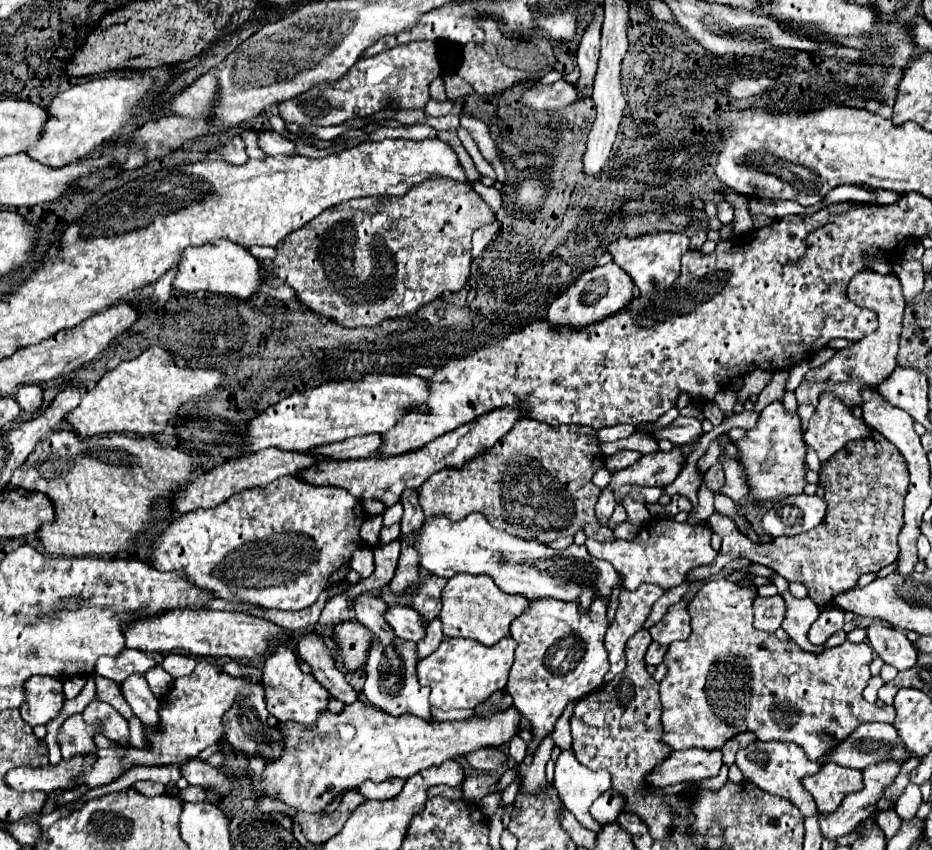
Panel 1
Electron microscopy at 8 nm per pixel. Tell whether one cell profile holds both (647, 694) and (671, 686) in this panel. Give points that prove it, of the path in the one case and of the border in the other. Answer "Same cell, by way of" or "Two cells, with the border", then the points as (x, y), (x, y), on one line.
Two cells, with the border (659, 684), (659, 693), (663, 708), (661, 717), (663, 726), (662, 741), (663, 743), (665, 743), (665, 745), (668, 745), (668, 748), (674, 750)

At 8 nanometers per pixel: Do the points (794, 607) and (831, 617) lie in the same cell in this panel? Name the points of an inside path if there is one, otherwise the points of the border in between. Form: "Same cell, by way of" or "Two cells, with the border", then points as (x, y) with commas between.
Two cells, with the border (821, 609), (818, 619), (814, 622), (814, 624), (812, 624), (812, 627), (809, 629), (808, 640), (810, 640), (810, 642), (814, 645), (824, 645)

